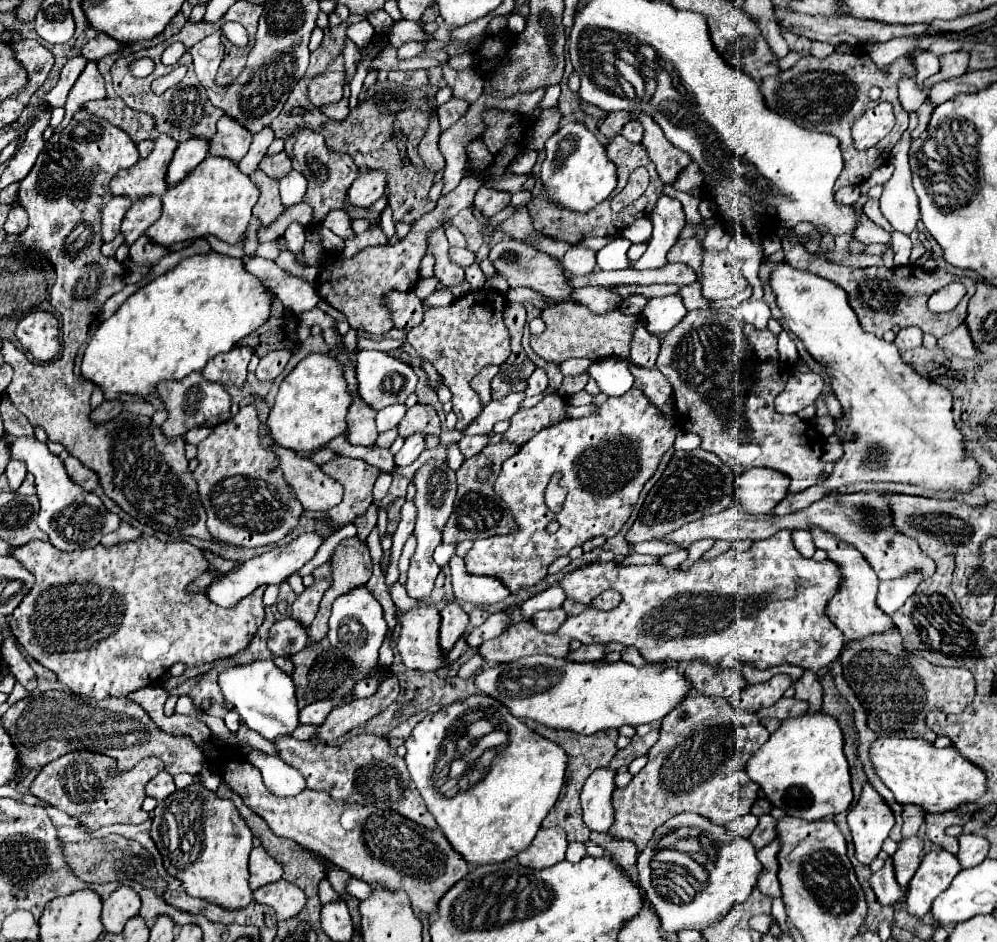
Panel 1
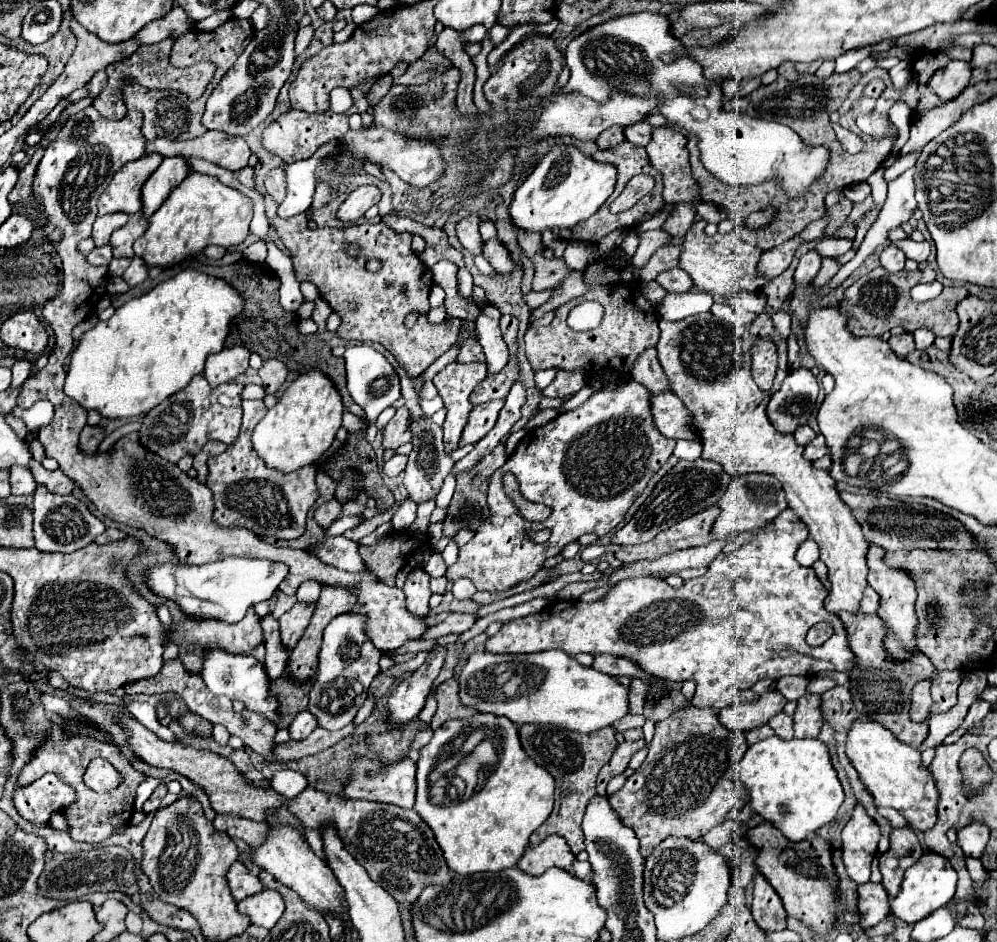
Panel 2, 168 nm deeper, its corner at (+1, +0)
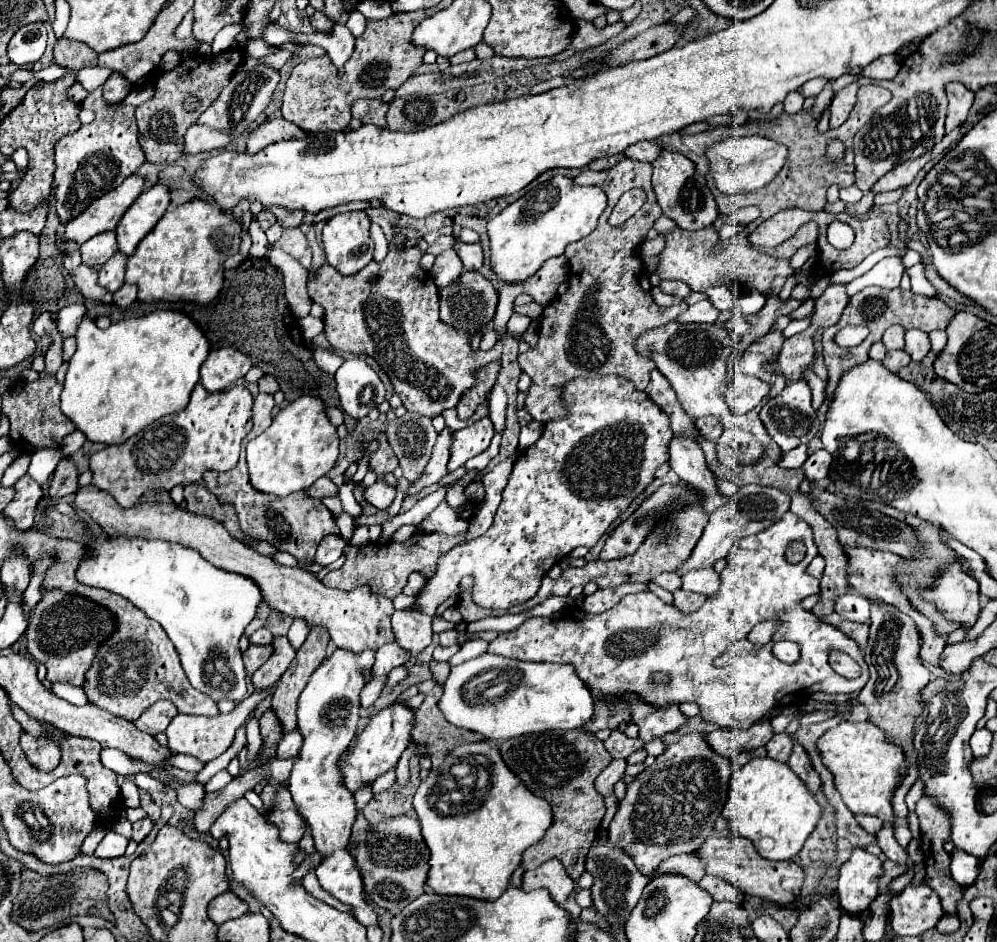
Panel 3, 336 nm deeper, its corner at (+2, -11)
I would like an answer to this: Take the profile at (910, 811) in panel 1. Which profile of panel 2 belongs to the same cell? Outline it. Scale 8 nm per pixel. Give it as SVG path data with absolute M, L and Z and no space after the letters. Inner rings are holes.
M880 808L880 814L884 816L884 818L888 818L890 820L890 824L894 826L894 828L902 828L902 826L906 826L908 822L896 812L896 810L890 810L890 808Z

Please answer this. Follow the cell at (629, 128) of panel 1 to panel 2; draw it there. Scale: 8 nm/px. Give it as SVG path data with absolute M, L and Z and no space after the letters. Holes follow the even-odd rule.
M636 122L634 126L628 126L624 130L624 136L628 142L632 142L636 146L646 146L652 138L652 126L648 122Z

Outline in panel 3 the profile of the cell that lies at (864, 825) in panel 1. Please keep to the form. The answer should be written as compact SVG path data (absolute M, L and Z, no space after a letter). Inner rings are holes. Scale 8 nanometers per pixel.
M853 849L851 859L839 869L837 895L843 911L865 913L873 899L879 895L877 879L883 875L883 863L879 857Z

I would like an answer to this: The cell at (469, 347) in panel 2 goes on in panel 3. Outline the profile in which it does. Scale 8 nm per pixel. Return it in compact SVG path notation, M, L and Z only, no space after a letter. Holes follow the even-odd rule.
M397 237L395 243L389 243L389 255L383 263L371 261L363 271L359 271L353 277L343 277L337 273L331 265L323 265L319 273L307 283L309 297L325 307L325 335L327 341L335 351L349 351L357 355L369 355L373 357L379 367L389 375L391 385L395 393L401 397L403 407L411 413L425 415L429 419L437 417L445 409L453 409L461 395L473 387L475 383L475 369L495 361L501 357L503 341L497 341L491 351L471 351L469 337L465 333L455 331L441 323L439 319L439 295L437 285L433 283L431 275L419 267L419 259L423 257L423 251L415 245L405 251L397 251L397 245L403 243L405 237ZM369 279L377 279L369 287ZM383 299L391 303L383 303Z

